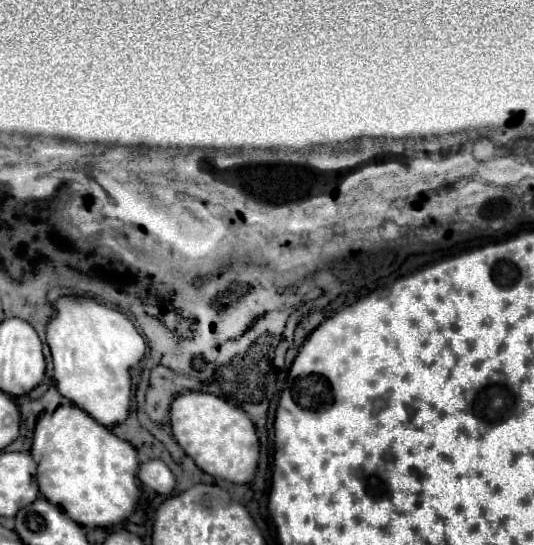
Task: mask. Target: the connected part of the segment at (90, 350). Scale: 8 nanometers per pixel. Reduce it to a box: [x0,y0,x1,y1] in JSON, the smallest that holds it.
[46,296,146,426]

